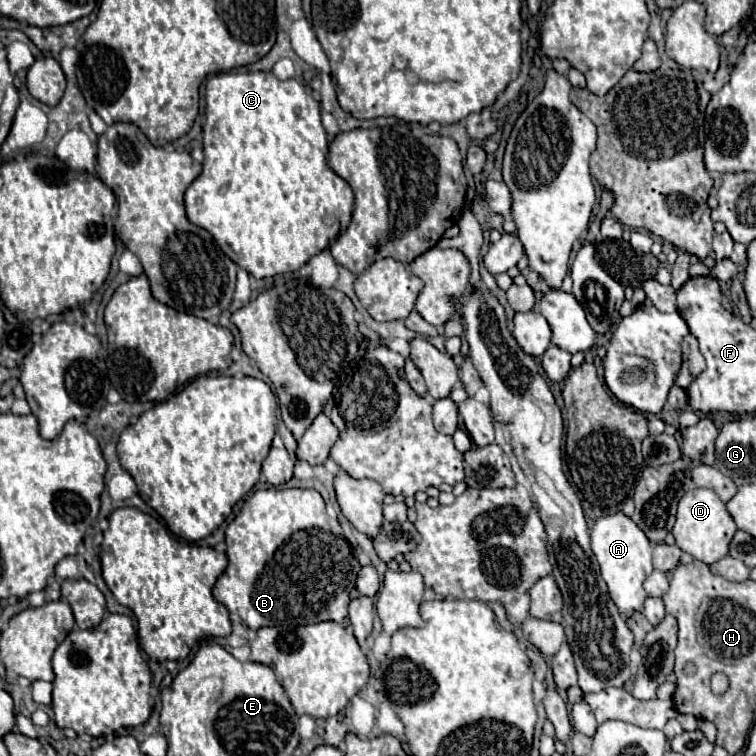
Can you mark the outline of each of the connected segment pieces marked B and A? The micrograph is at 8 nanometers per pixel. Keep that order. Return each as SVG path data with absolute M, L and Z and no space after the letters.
M265 489L255 491L225 529L229 565L213 585L213 597L237 613L249 629L309 625L319 621L345 621L349 593L361 569L351 545L325 511L323 497L315 489Z
M613 513L595 521L591 529L591 545L601 569L601 577L607 583L609 597L617 605L619 613L625 617L633 613L641 613L643 603L647 599L643 581L653 571L653 563L651 563L653 547L649 539L643 535L643 531L639 531L639 527L635 527L635 523L629 517L625 517L623 513Z

